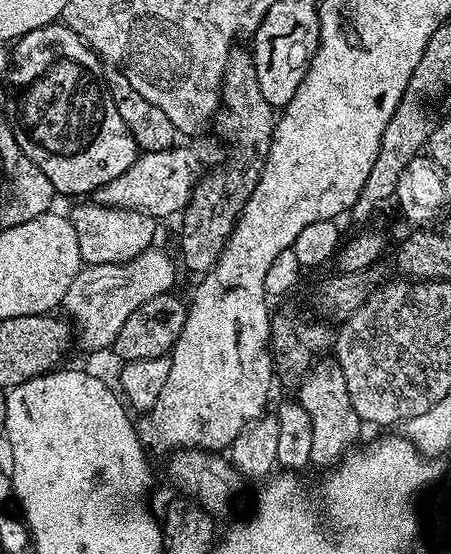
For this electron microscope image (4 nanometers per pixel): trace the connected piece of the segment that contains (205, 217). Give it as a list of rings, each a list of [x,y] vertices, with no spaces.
[[[241,45],[234,46],[233,52],[229,55],[229,60],[227,61],[227,69],[223,73],[223,81],[221,82],[221,106],[217,108],[217,113],[215,116],[215,128],[217,127],[217,131],[222,135],[223,138],[226,139],[227,142],[230,143],[233,148],[229,151],[229,156],[226,157],[222,163],[217,163],[213,168],[206,170],[204,174],[202,174],[201,178],[198,179],[197,184],[193,187],[193,192],[191,193],[191,197],[189,198],[189,203],[185,206],[185,210],[180,212],[179,220],[181,219],[181,259],[180,262],[183,264],[185,262],[185,267],[189,271],[194,271],[197,277],[203,276],[207,274],[210,269],[215,265],[215,261],[219,261],[219,257],[223,253],[223,249],[227,245],[227,241],[231,237],[231,233],[235,229],[235,225],[237,224],[237,219],[241,215],[241,210],[243,209],[243,205],[247,205],[247,197],[251,197],[251,193],[255,189],[255,185],[259,181],[259,177],[263,173],[263,169],[265,168],[265,158],[267,157],[267,153],[269,152],[269,146],[271,145],[271,141],[273,140],[273,128],[275,126],[275,109],[271,106],[271,104],[267,101],[267,97],[263,97],[263,93],[259,89],[259,77],[255,73],[255,65],[253,64],[253,56],[250,54],[248,50],[245,51],[241,48]]]

